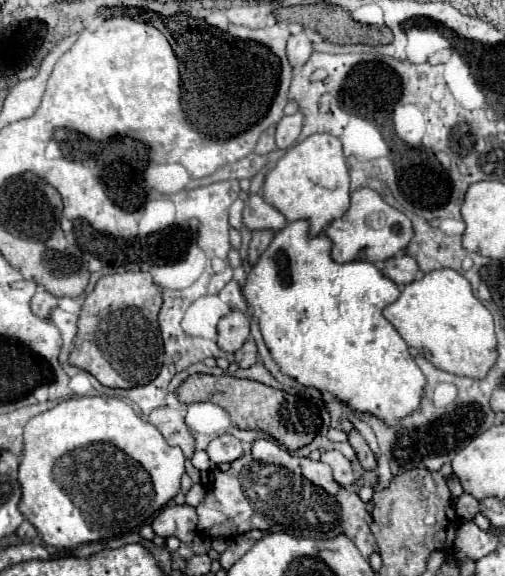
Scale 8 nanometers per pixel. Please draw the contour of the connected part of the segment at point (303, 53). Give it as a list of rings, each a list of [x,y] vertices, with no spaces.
[[[303,32],[287,40],[287,58],[295,70],[299,70],[309,60],[311,52],[313,52],[313,44]]]

